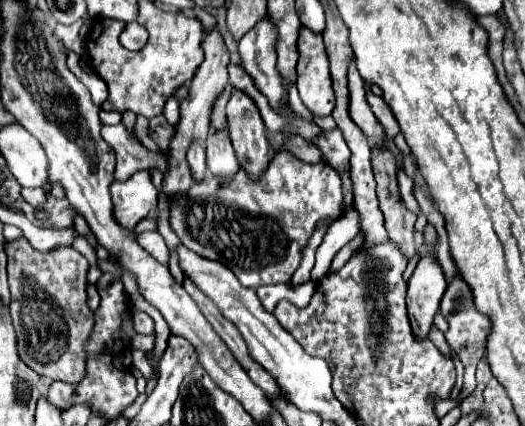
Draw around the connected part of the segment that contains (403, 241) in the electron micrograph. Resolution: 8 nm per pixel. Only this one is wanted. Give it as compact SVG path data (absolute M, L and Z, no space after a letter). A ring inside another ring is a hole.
M373 147L373 175L377 181L377 197L379 207L385 215L385 227L389 239L397 243L401 253L411 261L417 253L415 239L413 239L413 225L417 217L403 205L397 187L397 161L395 155L383 147Z

